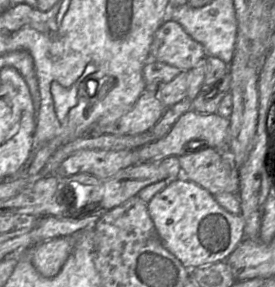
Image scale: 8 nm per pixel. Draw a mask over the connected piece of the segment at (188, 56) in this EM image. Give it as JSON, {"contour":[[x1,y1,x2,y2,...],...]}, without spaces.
{"contour":[[166,18,154,34,150,46,150,59,190,71,206,58,203,46,195,41,183,27]]}

